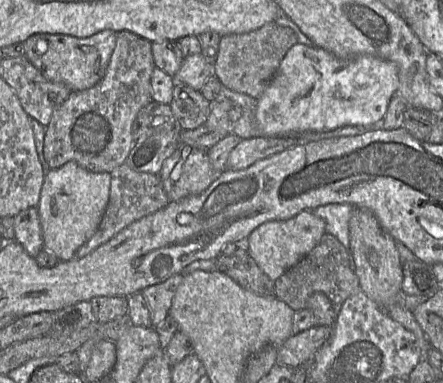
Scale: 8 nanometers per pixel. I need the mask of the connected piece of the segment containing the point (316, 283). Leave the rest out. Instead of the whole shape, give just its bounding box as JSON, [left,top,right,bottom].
[274,203,360,318]

